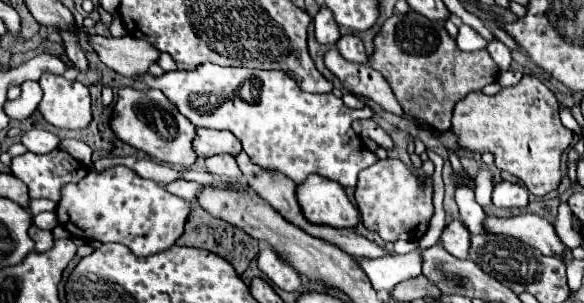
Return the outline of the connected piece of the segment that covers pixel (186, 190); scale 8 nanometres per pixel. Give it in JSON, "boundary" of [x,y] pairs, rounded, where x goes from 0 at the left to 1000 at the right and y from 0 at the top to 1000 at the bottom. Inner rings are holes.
{"boundary":[[[303,594],[303,601],[296,601],[296,607],[283,614],[283,620],[286,620],[293,640],[303,640],[307,653],[334,660],[344,607],[337,607],[337,601],[320,601],[320,594]]]}

